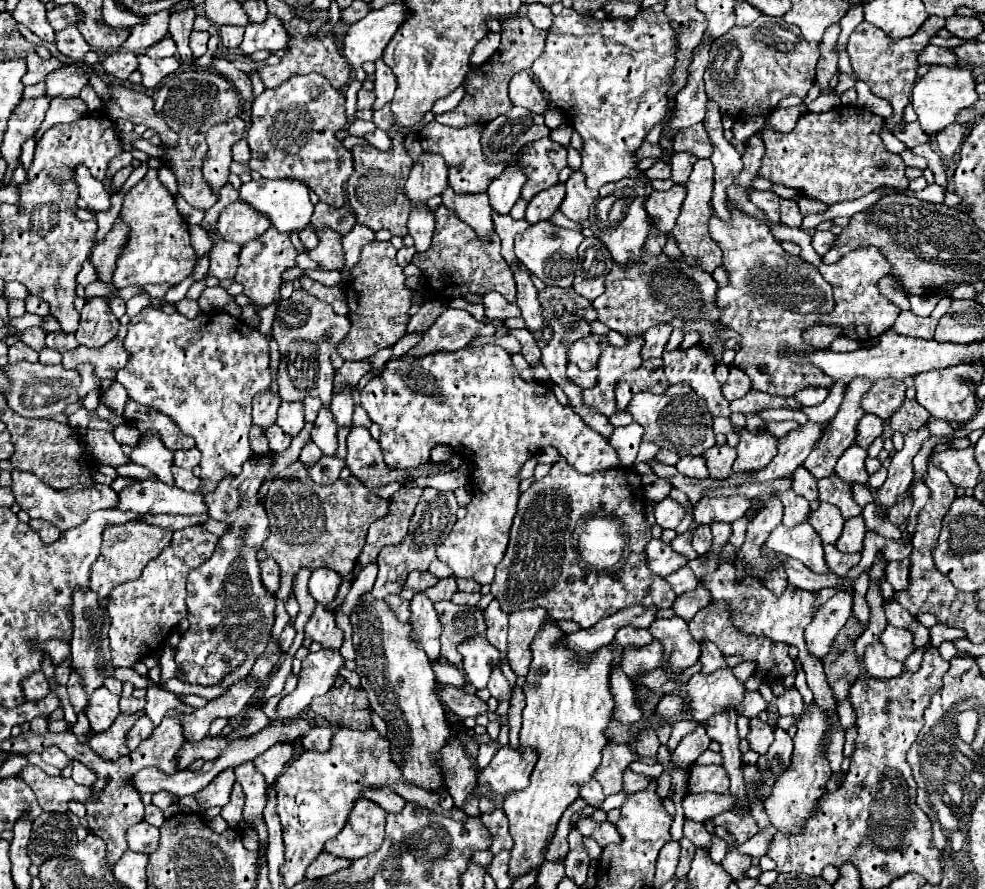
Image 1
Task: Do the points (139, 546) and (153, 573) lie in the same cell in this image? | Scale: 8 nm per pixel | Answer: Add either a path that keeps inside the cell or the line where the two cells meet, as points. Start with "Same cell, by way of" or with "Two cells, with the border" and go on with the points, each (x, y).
Two cells, with the border (108, 597), (108, 594), (116, 586), (137, 580), (142, 575), (144, 568), (152, 560), (160, 556), (170, 545), (173, 533)

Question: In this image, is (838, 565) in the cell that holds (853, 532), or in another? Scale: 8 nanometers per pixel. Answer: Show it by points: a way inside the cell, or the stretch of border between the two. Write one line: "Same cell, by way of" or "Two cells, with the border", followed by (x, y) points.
Two cells, with the border (834, 544), (834, 546), (836, 546), (836, 548), (840, 552), (846, 554), (856, 552), (861, 553)

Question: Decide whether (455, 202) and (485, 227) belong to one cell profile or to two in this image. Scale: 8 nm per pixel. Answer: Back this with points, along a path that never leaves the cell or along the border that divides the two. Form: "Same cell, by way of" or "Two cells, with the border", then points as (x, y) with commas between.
Same cell, by way of (467, 218)

